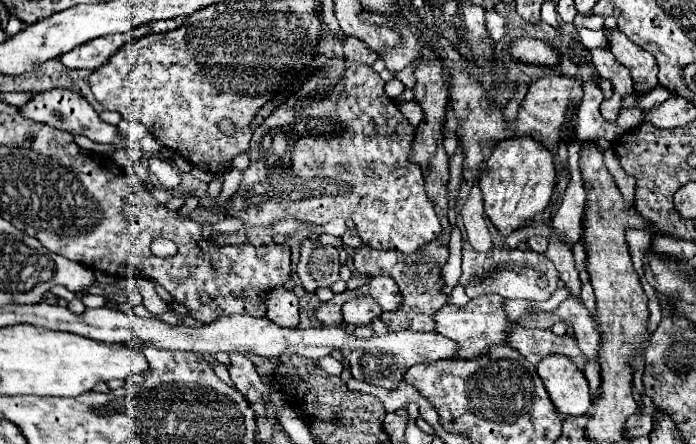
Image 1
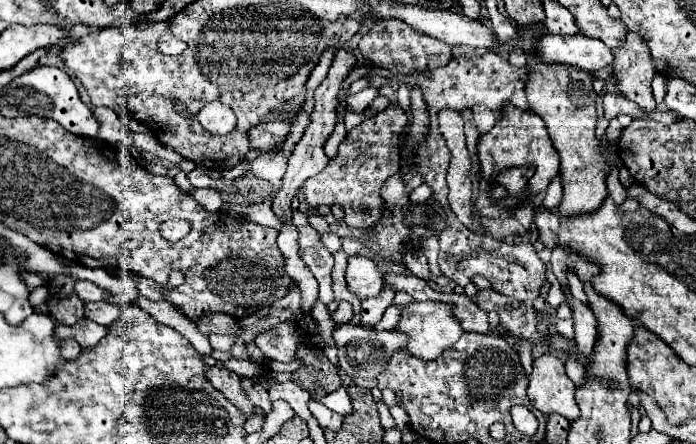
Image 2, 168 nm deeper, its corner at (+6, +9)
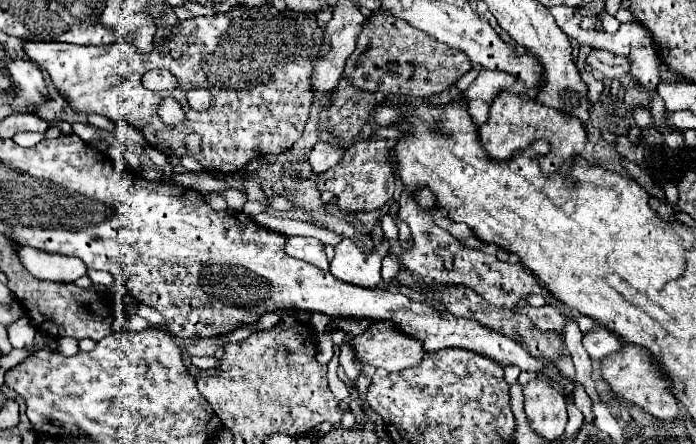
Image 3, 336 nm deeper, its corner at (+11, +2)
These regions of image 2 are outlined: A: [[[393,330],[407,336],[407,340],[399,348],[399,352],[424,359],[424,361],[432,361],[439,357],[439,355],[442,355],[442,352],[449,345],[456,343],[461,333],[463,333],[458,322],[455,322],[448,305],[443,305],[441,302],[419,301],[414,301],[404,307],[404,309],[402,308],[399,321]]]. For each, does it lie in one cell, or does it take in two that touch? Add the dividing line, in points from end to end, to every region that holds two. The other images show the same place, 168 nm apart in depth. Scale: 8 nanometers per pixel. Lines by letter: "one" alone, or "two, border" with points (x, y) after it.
A: one

